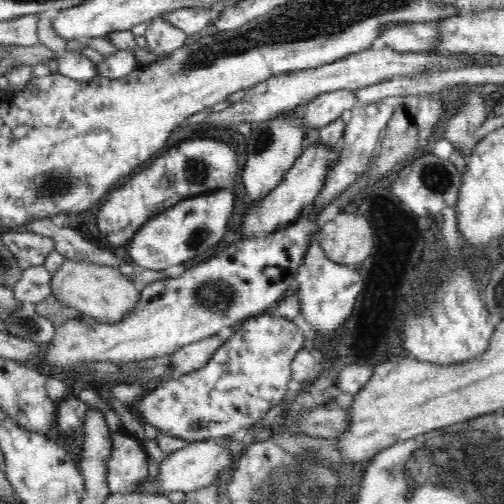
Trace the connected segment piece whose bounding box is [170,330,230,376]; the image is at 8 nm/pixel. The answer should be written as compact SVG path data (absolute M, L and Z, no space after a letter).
M229 331L207 336L204 340L187 344L180 350L173 352L170 355L170 369L177 371L177 373L181 372L182 376L196 372L196 370L202 370L204 365L212 358L212 354L229 338Z

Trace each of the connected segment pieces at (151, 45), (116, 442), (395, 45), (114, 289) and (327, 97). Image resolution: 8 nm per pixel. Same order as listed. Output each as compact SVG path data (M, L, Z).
M160 16L148 23L145 37L148 42L146 49L156 56L168 55L174 50L182 48L191 40L182 30Z
M113 432L113 452L106 464L106 480L112 494L127 495L148 478L148 455L143 444L127 433Z
M422 21L417 23L390 23L380 34L378 44L386 45L396 52L421 52L432 50L440 42L438 24Z
M65 257L51 278L51 293L54 293L56 299L60 299L64 305L74 307L87 318L103 324L126 318L126 314L136 310L140 300L140 290L128 276L122 274L119 268L102 266L85 260L72 262Z
M335 90L320 94L301 109L303 126L321 129L342 116L344 110L358 106L354 90Z

